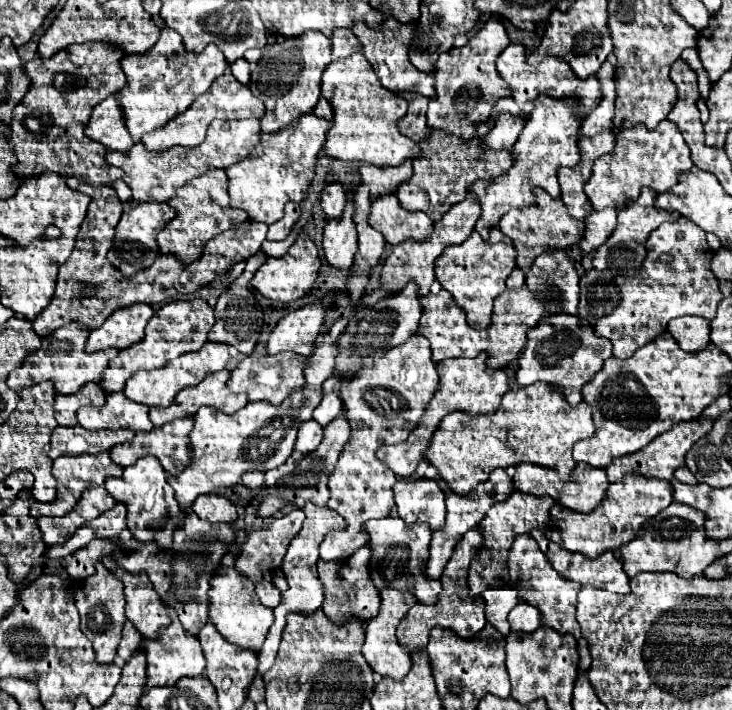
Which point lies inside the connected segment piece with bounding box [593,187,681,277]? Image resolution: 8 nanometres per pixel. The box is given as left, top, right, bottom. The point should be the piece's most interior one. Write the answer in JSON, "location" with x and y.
{"location":[623,253]}

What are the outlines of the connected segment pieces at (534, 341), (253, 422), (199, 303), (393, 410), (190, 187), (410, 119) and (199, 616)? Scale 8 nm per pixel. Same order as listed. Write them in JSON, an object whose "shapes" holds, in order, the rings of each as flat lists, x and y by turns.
{"shapes":[[[555,313,541,319,541,323,533,327,533,331,529,331,527,339,529,341,523,349,523,355,519,357,517,383,521,387,527,387,537,381,559,385,571,405,581,403,581,387,589,383,589,379,593,379,593,375,601,371,603,363,611,357,609,339,595,337,593,327,589,327,589,323,583,323,575,315,567,313]],[[319,335,315,341,315,351,305,367,305,391,289,395,281,405,271,405,267,401,249,403,233,415,225,415,215,407,201,407,195,415,195,427,189,433,193,447,193,463,177,475,167,475,169,485,175,489,175,497,181,509,187,513,193,501,203,493,219,493,231,489,249,471,269,471,277,469,287,461,293,451,297,429,303,421,311,419,313,409,321,401,321,385,333,373,333,361,337,357,337,341,329,335]],[[201,297,195,299,177,299,171,303,165,303,161,309,155,311,155,315,149,319,145,327,145,339,141,343,135,343,133,347,127,347,125,351,119,351,119,355,113,359,109,369,103,373,103,381,99,383,105,393,123,391,125,381,139,369,157,369,163,367,169,359,175,359,177,355,197,351,207,343,207,333,213,327,213,307,203,301]],[[419,333,411,335,407,339,407,343,389,349,385,357,377,359,373,369,361,369,355,373,355,379,341,383,341,397,347,405,349,423,351,423,353,431,351,431,351,441,345,445,345,451,341,453,335,471,331,473,331,497,329,497,327,505,331,509,335,509,345,519,347,527,343,531,331,531,329,535,325,535,325,539,319,547,321,557,325,561,335,561,335,559,343,559,343,557,353,555,359,547,369,543,369,535,363,529,365,521,389,517,391,509,395,507,392,488,397,478,389,468,375,457,375,451,381,445,405,443,405,439,409,437,409,431,417,429,417,419,421,419,421,415,425,413,425,407,429,405,429,399,433,399,433,391,437,391,437,383,439,383,439,373,435,369,435,363,431,361,429,341]],[[209,169,205,175,189,181,185,187,181,187,177,191,177,195,169,201,169,205,177,211,177,215,157,235,159,251,175,253,179,259,189,263,201,255,201,251,209,239,221,235,229,227,239,227,241,223,245,223,249,219,249,215,245,215,245,211,233,209,229,205,227,185,229,185,229,177,225,171]],[[408,111,405,117,399,121,399,129,401,129,403,135,411,137,413,141,425,139,427,133,429,133,426,115,415,114]],[[189,511,183,527,179,527,175,531,175,541,169,551,159,549,157,543,153,543,153,541,137,543,137,539,131,539,131,541,123,543,123,541,111,541,111,539,93,539,69,557,67,573,71,579,83,581,85,577,93,575,95,565,101,561,101,557,117,559,119,567,123,567,125,571,129,571,133,575,145,571,149,575,155,591,163,599,163,603,177,609,185,631,197,635,199,629,209,621,209,595,207,595,209,579,213,577,213,571,217,571,217,567,221,565,221,559,227,553,227,549,231,547,231,543,237,539,235,525,237,525,235,521,211,525,211,523,199,519,193,511]]]}

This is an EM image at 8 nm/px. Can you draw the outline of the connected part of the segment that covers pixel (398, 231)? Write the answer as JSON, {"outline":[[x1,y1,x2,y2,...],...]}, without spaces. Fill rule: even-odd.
{"outline":[[395,193,377,195,371,199,369,223,391,245,399,245,401,241,411,237,421,241,433,229,433,219,429,219,429,215,405,211]]}

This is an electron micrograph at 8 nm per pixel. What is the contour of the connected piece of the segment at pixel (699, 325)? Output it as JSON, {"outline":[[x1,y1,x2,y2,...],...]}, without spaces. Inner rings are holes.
{"outline":[[677,317,671,319,667,331,677,339,683,351,701,351,709,343,709,321,701,317]]}

